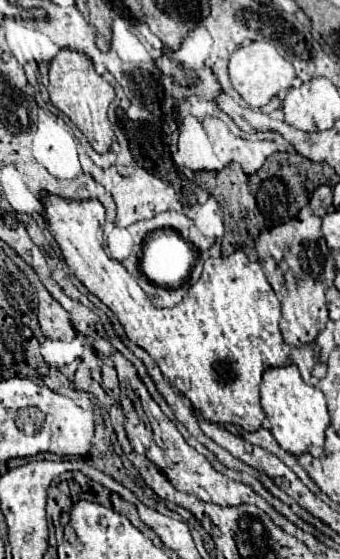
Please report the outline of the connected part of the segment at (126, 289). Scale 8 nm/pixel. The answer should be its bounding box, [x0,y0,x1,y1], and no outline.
[44,196,290,432]

